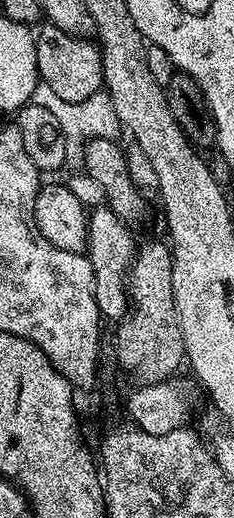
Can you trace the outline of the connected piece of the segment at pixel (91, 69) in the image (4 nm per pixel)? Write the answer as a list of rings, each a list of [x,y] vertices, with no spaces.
[[[49,22],[42,26],[37,28],[34,41],[39,80],[47,83],[56,97],[73,103],[84,101],[92,97],[92,93],[103,90],[102,52],[97,42],[86,37],[69,35],[64,29]]]

